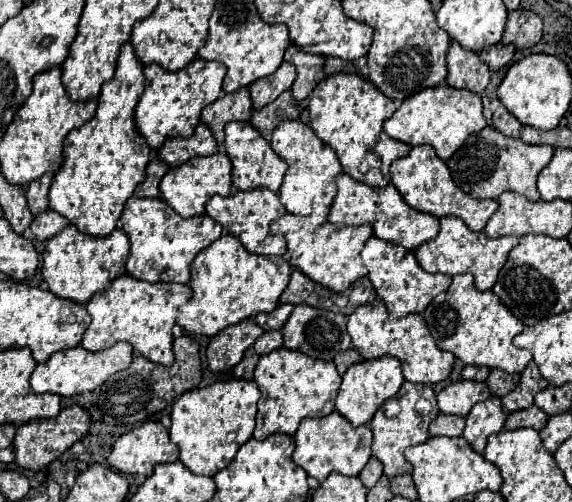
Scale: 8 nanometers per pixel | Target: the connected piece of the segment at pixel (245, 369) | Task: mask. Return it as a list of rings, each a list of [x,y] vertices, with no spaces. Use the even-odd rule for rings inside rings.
[[[248,348],[244,352],[244,358],[234,366],[234,376],[244,378],[244,380],[252,380],[252,372],[254,372],[254,366],[256,366],[258,358],[260,356],[254,352],[254,348]]]

